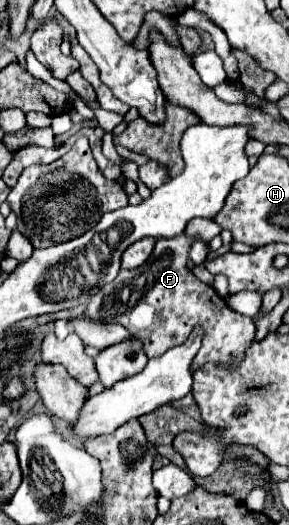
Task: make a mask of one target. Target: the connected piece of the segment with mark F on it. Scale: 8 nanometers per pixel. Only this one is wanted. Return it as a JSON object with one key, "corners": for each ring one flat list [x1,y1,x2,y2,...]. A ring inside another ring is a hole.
{"corners":[[181,233,179,237,157,237,155,249,145,265,137,269,121,269,115,281,103,285,87,307,87,315,99,321,115,321,131,331,145,345,147,357,159,357,167,349,187,341,195,325,203,325,205,339,195,357,195,369,207,361,227,361,235,365,243,357,243,349,255,339,253,319,233,311,211,285,201,283,187,267,189,249,197,237]]}

